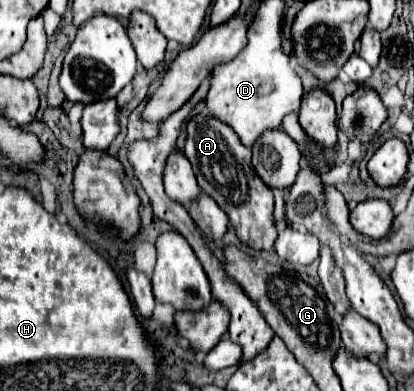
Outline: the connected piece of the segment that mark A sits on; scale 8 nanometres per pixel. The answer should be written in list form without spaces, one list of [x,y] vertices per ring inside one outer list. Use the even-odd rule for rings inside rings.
[[[201,113],[187,123],[187,143],[183,153],[191,161],[193,173],[203,193],[213,197],[227,213],[239,241],[257,251],[273,249],[277,239],[273,221],[273,191],[263,185],[255,173],[251,165],[251,149],[239,141],[237,133],[219,119]]]

